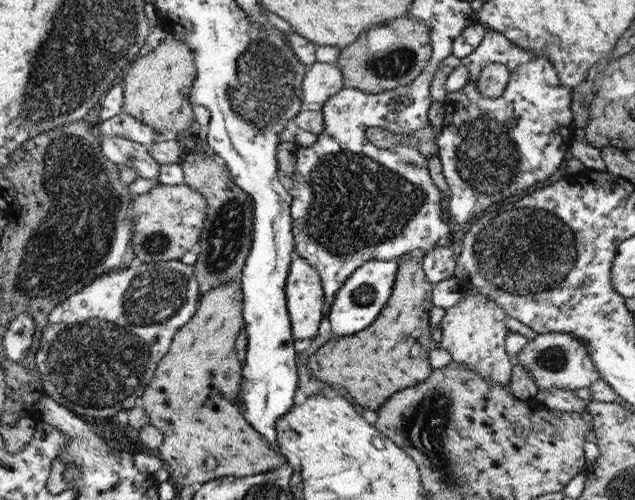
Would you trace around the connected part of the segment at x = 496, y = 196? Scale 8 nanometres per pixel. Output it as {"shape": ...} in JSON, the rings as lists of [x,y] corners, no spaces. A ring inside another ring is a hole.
{"shape":[[[486,30],[478,47],[461,58],[461,64],[469,70],[470,80],[464,88],[449,93],[443,102],[446,114],[444,114],[442,132],[437,136],[442,174],[449,188],[446,212],[449,220],[456,224],[466,224],[492,204],[509,196],[523,195],[526,188],[532,188],[538,182],[550,178],[560,169],[575,135],[572,110],[570,110],[573,88],[561,86],[556,69],[547,56],[538,56],[529,50],[523,50],[503,34]],[[493,62],[505,64],[510,71],[510,78],[499,101],[488,100],[477,90],[480,71]],[[514,117],[518,123],[516,126],[510,126],[508,121]]]}

